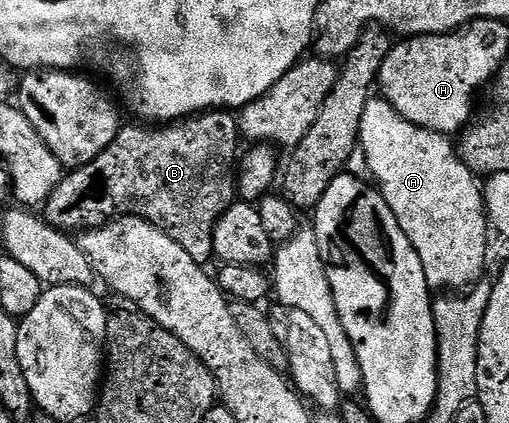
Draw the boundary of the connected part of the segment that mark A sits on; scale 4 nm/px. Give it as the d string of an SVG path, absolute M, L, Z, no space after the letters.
M371 99L364 107L364 119L360 119L358 143L361 153L368 159L370 177L376 182L378 192L388 203L392 215L396 215L400 231L408 235L408 243L412 243L416 255L420 255L424 279L428 279L431 290L466 291L483 280L486 229L488 233L484 189L479 178L458 156L455 142L447 134L434 133L404 119L385 99Z

